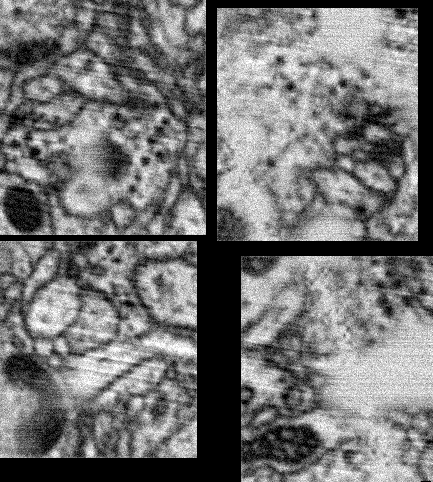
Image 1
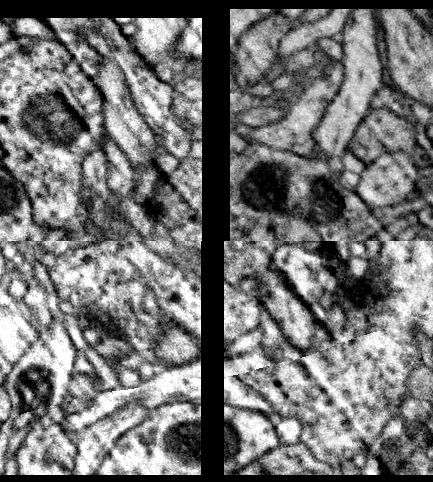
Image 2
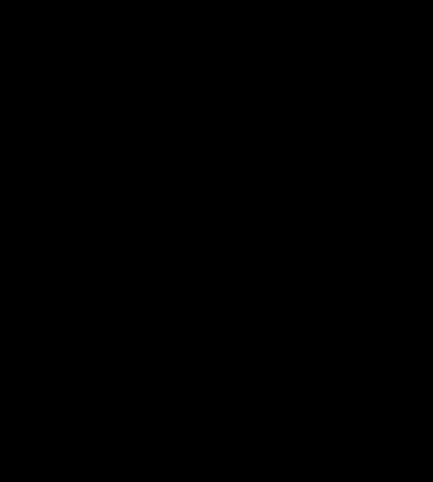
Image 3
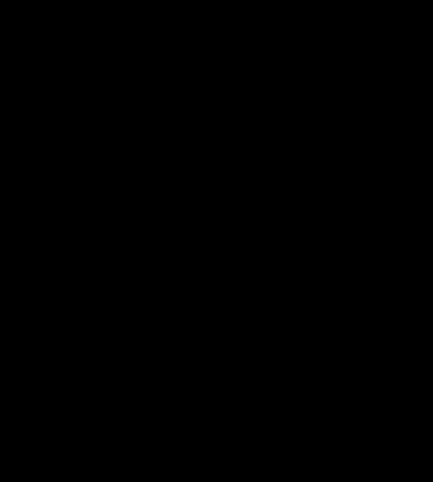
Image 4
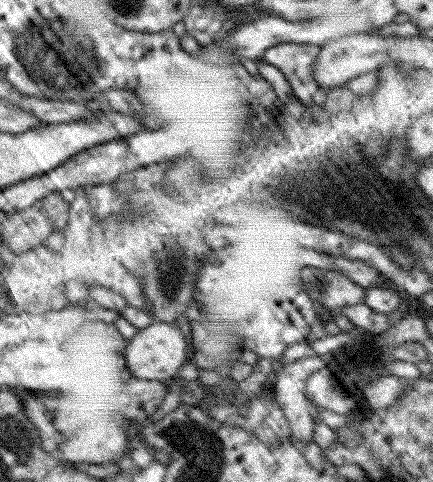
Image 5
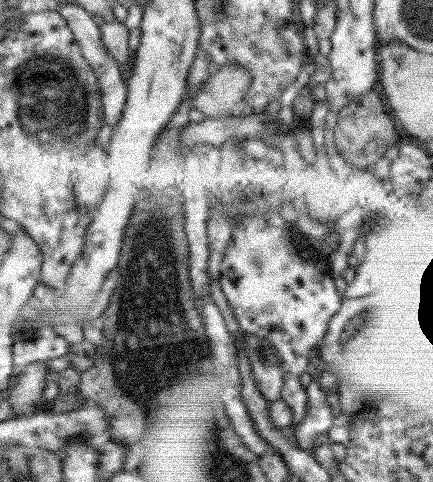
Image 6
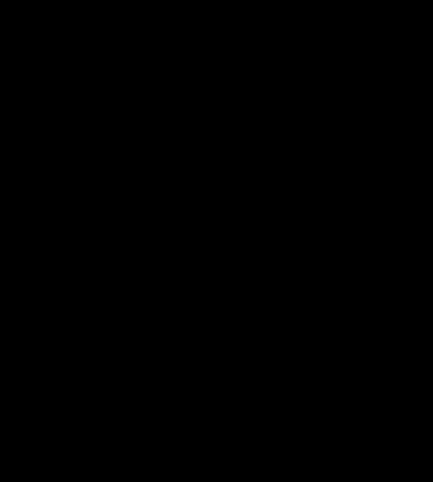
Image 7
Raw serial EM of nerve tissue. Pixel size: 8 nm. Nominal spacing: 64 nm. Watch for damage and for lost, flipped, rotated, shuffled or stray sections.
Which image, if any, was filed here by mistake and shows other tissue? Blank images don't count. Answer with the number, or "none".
none

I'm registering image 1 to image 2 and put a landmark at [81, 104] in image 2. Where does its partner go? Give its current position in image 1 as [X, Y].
[124, 131]

